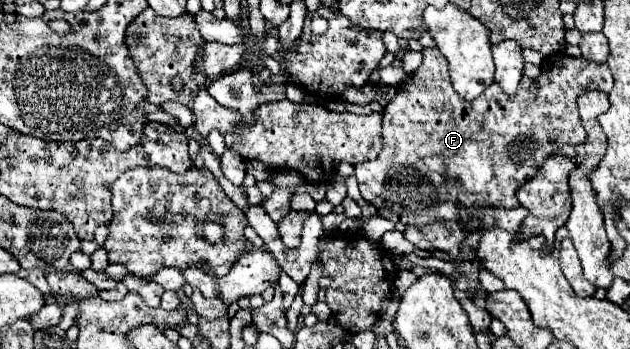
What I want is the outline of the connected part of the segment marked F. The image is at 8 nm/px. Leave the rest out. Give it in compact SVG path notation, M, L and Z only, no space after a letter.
M432 47L432 49L422 49L424 51L424 61L422 65L412 73L408 75L400 85L398 85L398 91L394 95L394 99L386 105L384 113L382 113L382 139L384 139L384 147L380 151L380 155L374 159L374 161L366 161L366 163L360 163L356 165L356 179L358 179L358 187L360 187L360 193L362 197L372 203L376 207L376 211L388 219L392 219L394 223L404 223L404 225L424 225L424 223L432 223L436 219L454 219L458 221L458 209L456 209L456 203L462 203L466 207L474 207L474 205L502 205L502 207L516 207L520 205L518 199L516 199L516 191L518 187L522 187L528 179L532 179L536 175L536 171L542 167L542 163L554 155L560 147L564 145L580 145L586 141L586 131L580 123L580 117L578 117L578 107L576 107L576 99L578 95L584 91L584 89L600 89L604 93L610 93L612 89L612 75L610 75L610 69L608 65L598 65L598 63L592 63L584 57L570 57L562 51L558 53L552 53L548 57L544 57L544 67L542 67L542 73L538 77L538 93L536 97L532 97L528 93L526 87L522 87L514 97L508 97L504 95L502 87L498 83L492 83L492 87L488 87L480 97L476 97L474 101L464 101L460 99L460 95L456 95L452 83L450 83L450 77L448 77L448 61L440 55L438 47Z

